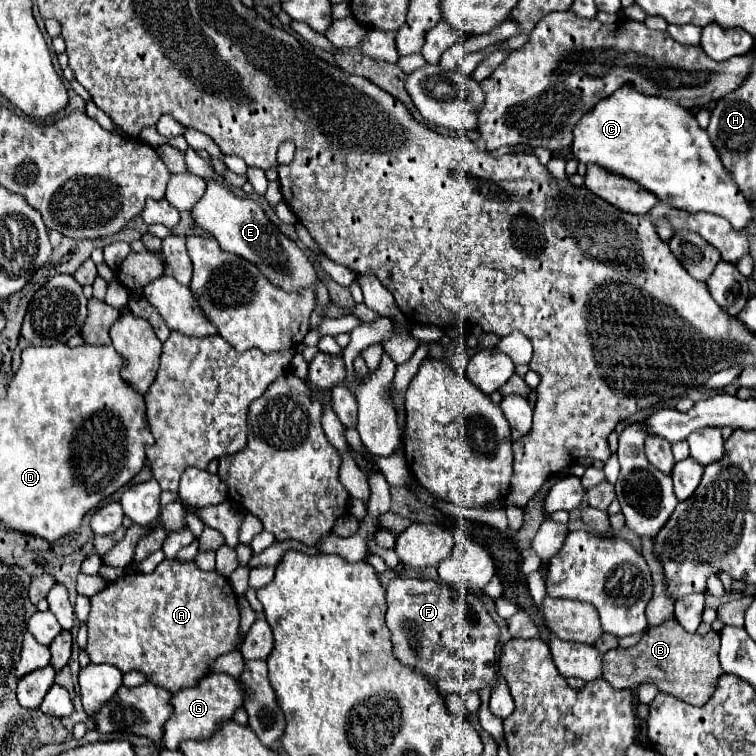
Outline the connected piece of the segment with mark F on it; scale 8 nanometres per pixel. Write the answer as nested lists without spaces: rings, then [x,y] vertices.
[[[395,577],[387,585],[387,627],[393,635],[395,655],[405,665],[413,665],[417,671],[427,673],[429,679],[437,685],[439,693],[467,695],[469,691],[479,691],[481,687],[493,689],[493,683],[499,675],[495,669],[499,627],[473,593],[453,593],[447,585],[431,579]]]

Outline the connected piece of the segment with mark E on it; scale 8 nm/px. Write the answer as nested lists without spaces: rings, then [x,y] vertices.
[[[191,147],[185,151],[185,165],[189,173],[205,179],[207,183],[203,197],[191,209],[191,215],[199,227],[209,231],[225,251],[237,253],[253,261],[263,271],[263,275],[271,279],[271,283],[283,287],[285,291],[297,291],[301,287],[315,287],[315,269],[305,257],[305,253],[295,245],[295,241],[283,235],[279,227],[275,227],[267,219],[265,211],[261,209],[257,201],[237,197],[227,185],[217,183],[211,163],[201,159]]]

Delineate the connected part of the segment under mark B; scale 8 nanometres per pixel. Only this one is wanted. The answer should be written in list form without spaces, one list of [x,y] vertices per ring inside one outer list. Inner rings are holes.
[[[675,617],[663,625],[651,627],[639,639],[639,657],[631,655],[629,649],[611,649],[603,655],[603,679],[615,689],[635,689],[641,683],[653,683],[659,691],[669,693],[689,705],[705,705],[713,695],[719,677],[725,673],[719,665],[719,633],[709,631],[707,635],[687,633]]]

